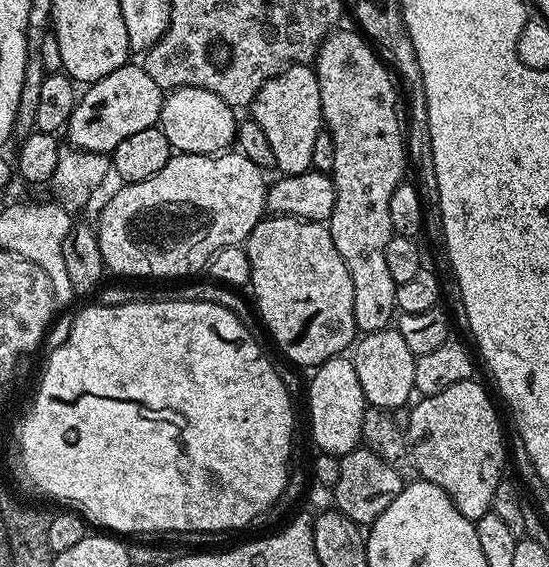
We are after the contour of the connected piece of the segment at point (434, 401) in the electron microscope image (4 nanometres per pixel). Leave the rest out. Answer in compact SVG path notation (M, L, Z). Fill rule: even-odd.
M472 379L453 383L453 387L437 391L437 395L420 396L419 402L410 406L411 418L405 421L405 436L419 477L441 487L453 499L457 511L473 522L491 509L493 495L505 477L503 460L507 457L499 413L477 382Z

